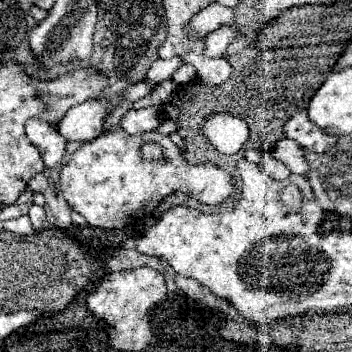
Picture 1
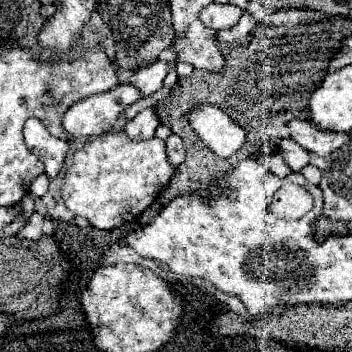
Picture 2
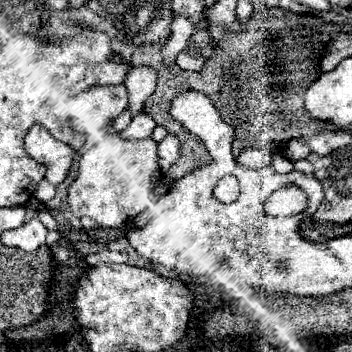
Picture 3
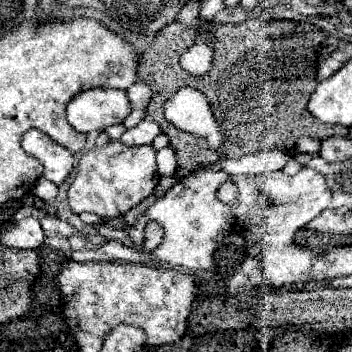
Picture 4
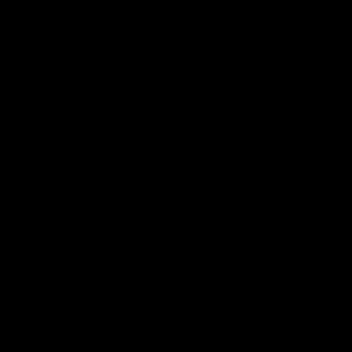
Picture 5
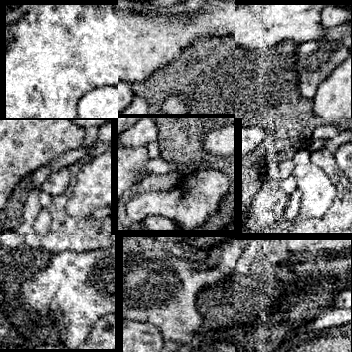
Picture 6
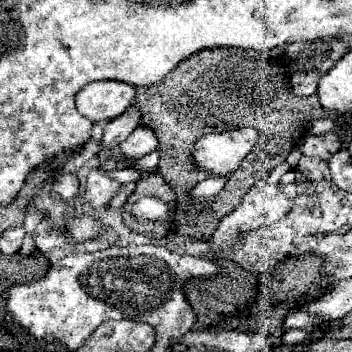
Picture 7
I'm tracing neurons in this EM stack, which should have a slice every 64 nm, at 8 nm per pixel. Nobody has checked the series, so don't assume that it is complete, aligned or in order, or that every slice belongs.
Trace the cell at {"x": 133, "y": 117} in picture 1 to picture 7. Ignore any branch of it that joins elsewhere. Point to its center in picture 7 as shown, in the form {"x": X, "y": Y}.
{"x": 142, "y": 141}

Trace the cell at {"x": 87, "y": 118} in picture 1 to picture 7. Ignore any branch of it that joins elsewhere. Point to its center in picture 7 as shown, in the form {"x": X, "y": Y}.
{"x": 98, "y": 101}

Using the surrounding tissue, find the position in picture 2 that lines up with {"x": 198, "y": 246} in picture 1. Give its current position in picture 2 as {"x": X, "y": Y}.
{"x": 198, "y": 246}

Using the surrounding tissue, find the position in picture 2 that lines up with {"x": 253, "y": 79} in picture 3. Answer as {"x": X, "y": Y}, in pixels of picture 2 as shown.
{"x": 256, "y": 82}

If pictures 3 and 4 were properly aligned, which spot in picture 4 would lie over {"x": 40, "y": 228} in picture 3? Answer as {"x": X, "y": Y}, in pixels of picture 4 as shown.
{"x": 37, "y": 225}

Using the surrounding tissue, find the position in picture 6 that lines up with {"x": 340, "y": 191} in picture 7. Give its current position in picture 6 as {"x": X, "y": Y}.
{"x": 347, "y": 189}

